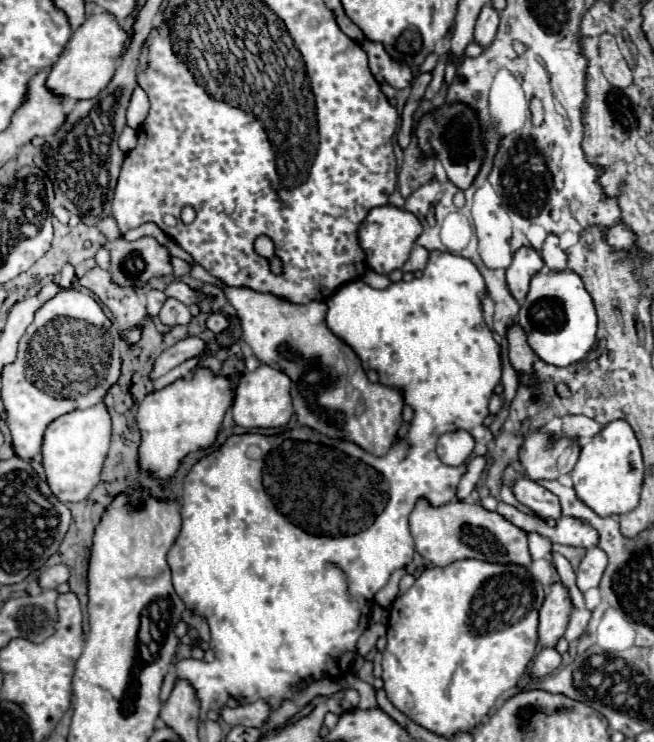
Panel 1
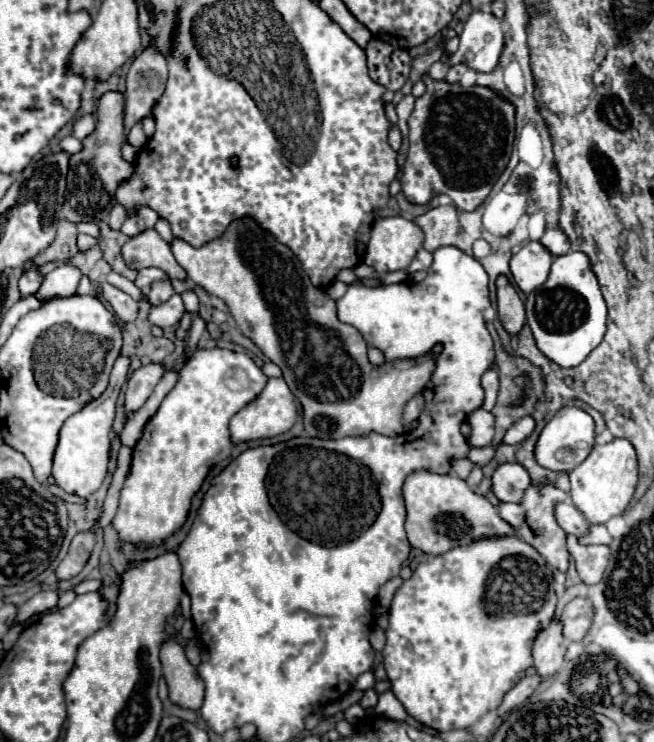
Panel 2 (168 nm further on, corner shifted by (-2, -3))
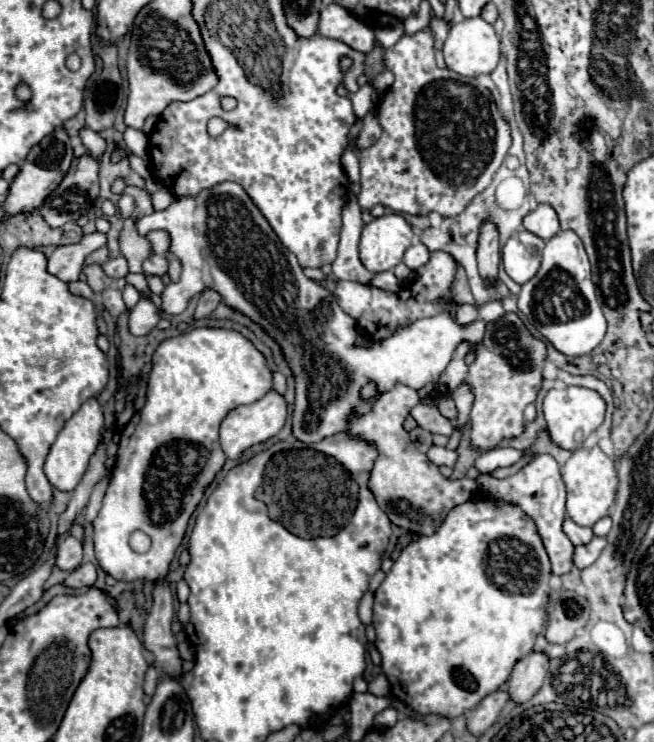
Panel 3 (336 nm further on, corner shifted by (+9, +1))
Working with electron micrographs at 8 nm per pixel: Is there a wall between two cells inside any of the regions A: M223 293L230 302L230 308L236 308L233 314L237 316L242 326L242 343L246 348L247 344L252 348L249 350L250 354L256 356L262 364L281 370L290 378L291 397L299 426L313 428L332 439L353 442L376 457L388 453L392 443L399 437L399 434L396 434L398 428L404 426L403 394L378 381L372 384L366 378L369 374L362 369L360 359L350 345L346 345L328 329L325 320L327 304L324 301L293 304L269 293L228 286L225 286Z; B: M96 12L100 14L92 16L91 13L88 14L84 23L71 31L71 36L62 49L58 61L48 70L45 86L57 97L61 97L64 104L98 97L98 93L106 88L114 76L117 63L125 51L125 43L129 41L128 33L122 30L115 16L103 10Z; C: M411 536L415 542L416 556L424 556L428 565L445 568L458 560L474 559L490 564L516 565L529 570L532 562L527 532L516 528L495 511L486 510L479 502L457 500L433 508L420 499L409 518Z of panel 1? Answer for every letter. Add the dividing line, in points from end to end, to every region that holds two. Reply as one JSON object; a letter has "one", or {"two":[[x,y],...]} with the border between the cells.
{"A":"one","B":"one","C":"one"}

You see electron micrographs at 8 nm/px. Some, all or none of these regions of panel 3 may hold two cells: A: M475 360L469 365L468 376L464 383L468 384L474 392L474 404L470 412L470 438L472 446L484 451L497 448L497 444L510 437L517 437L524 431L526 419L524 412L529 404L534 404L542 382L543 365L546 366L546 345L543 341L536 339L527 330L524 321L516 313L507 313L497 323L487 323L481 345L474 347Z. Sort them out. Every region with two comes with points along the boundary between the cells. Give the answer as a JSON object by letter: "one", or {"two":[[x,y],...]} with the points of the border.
{"A":"one"}

